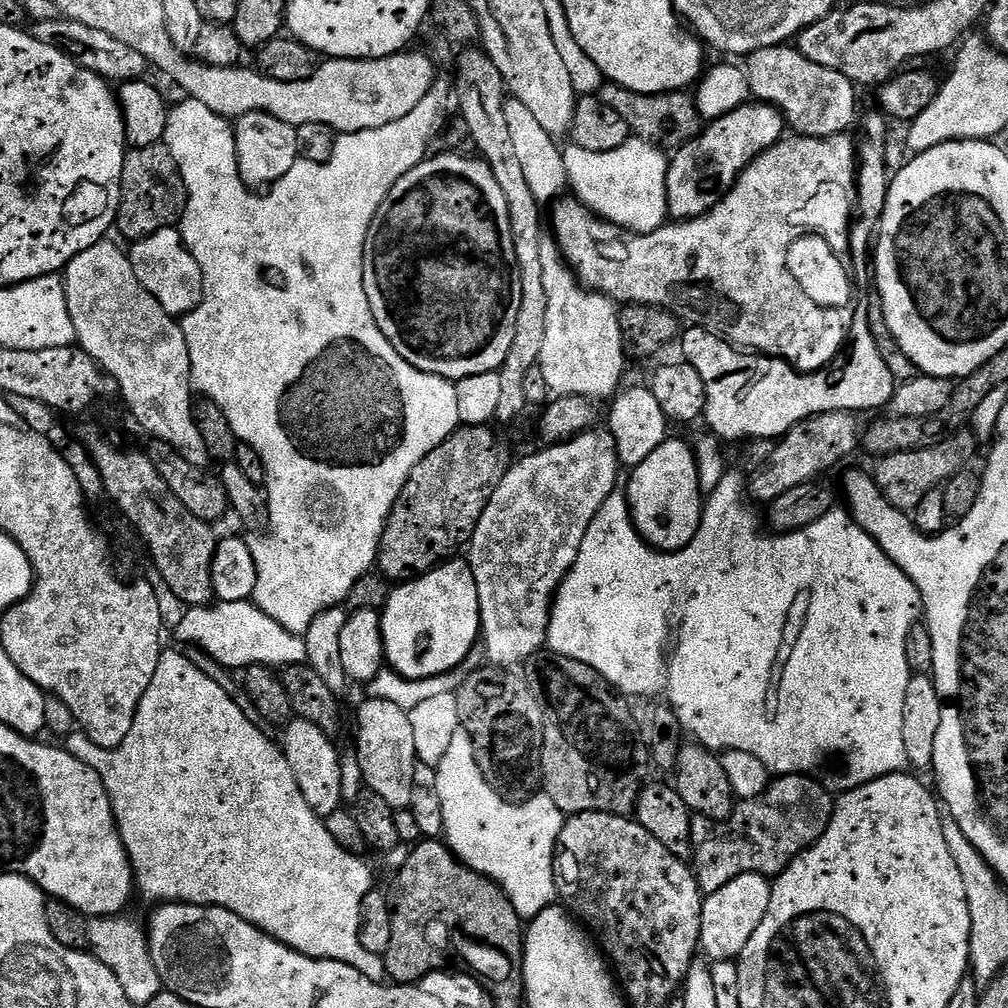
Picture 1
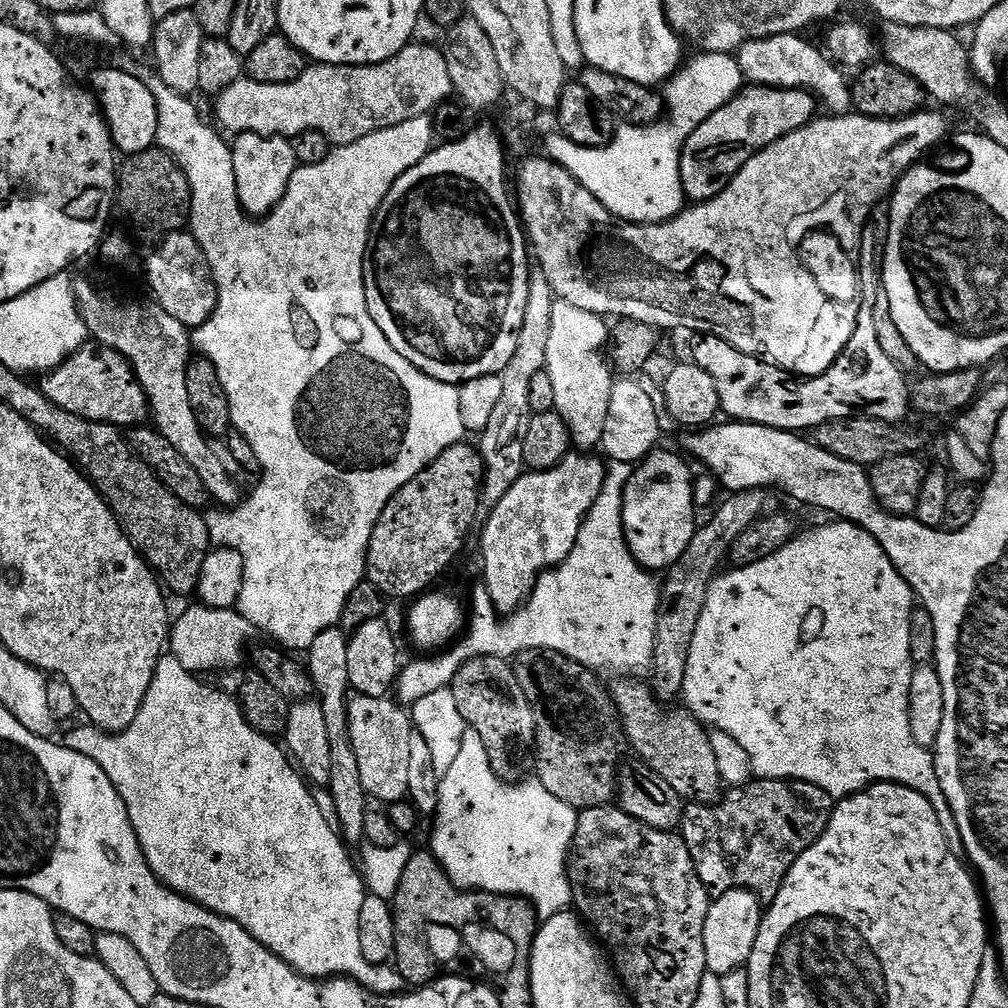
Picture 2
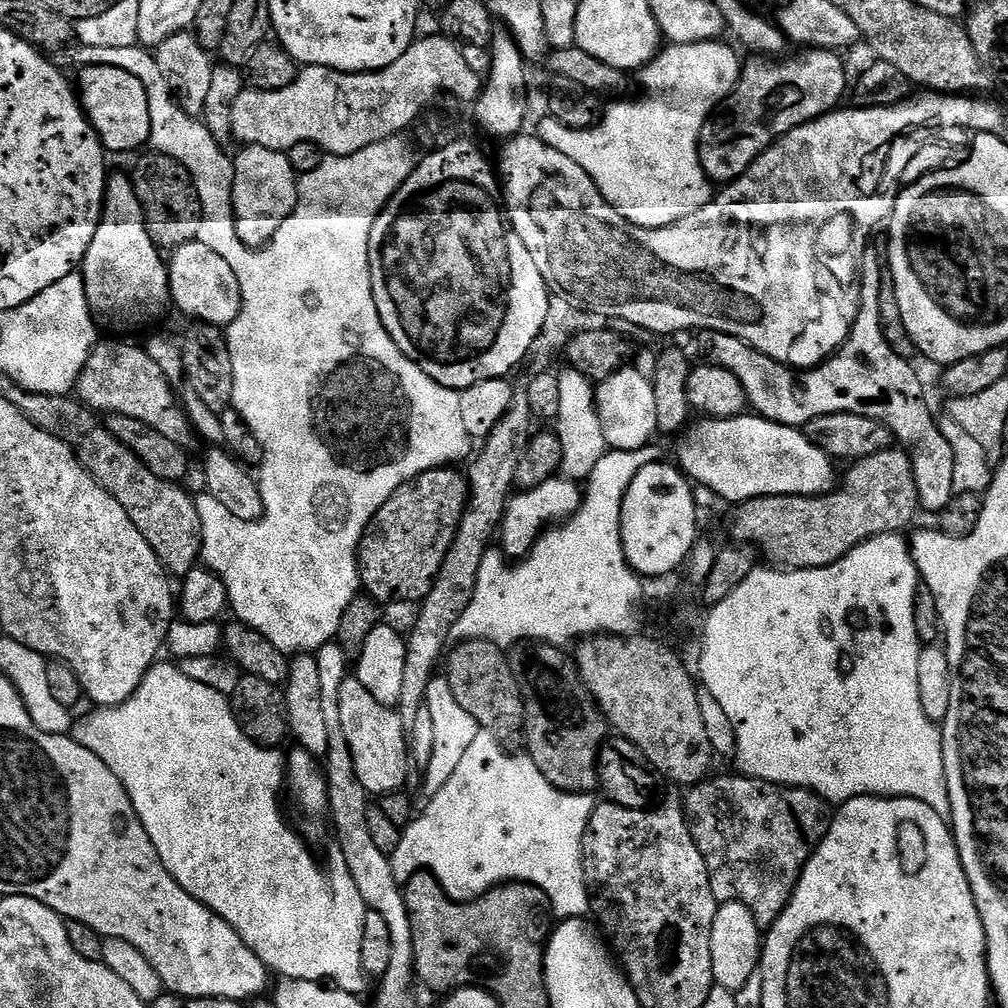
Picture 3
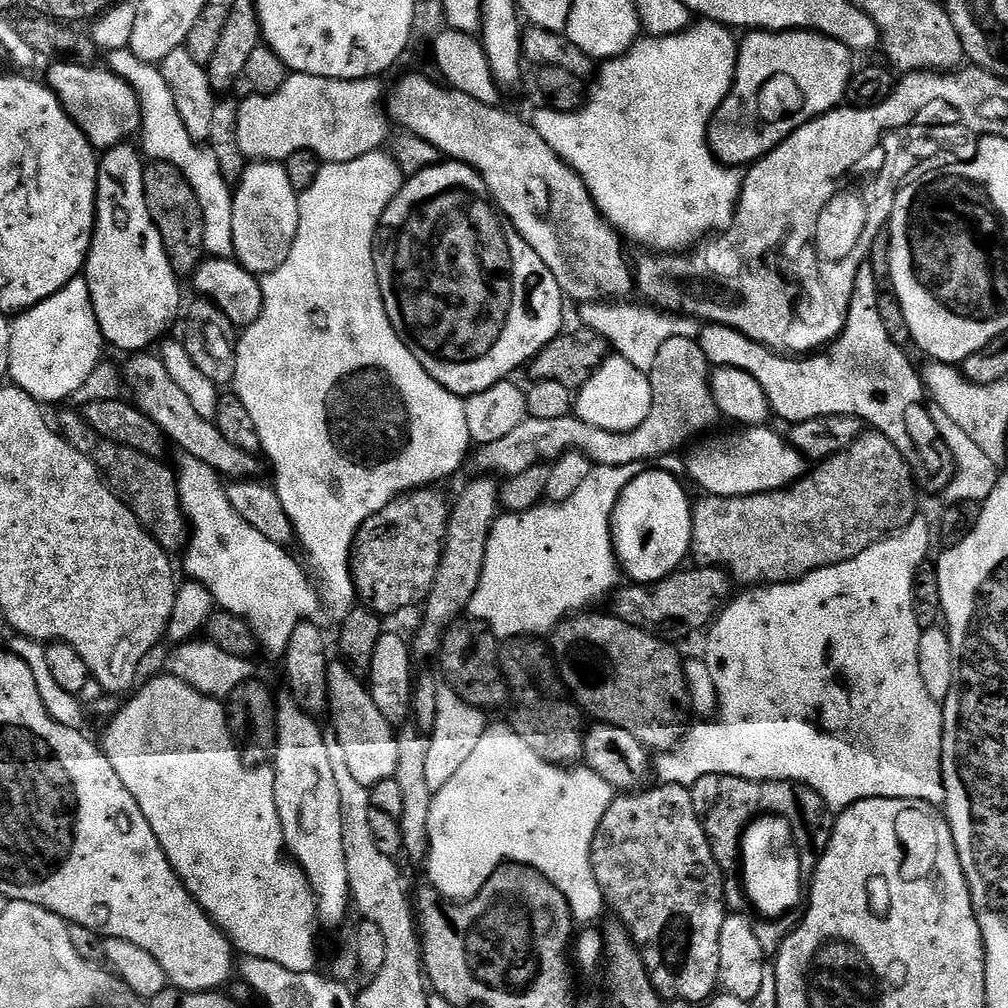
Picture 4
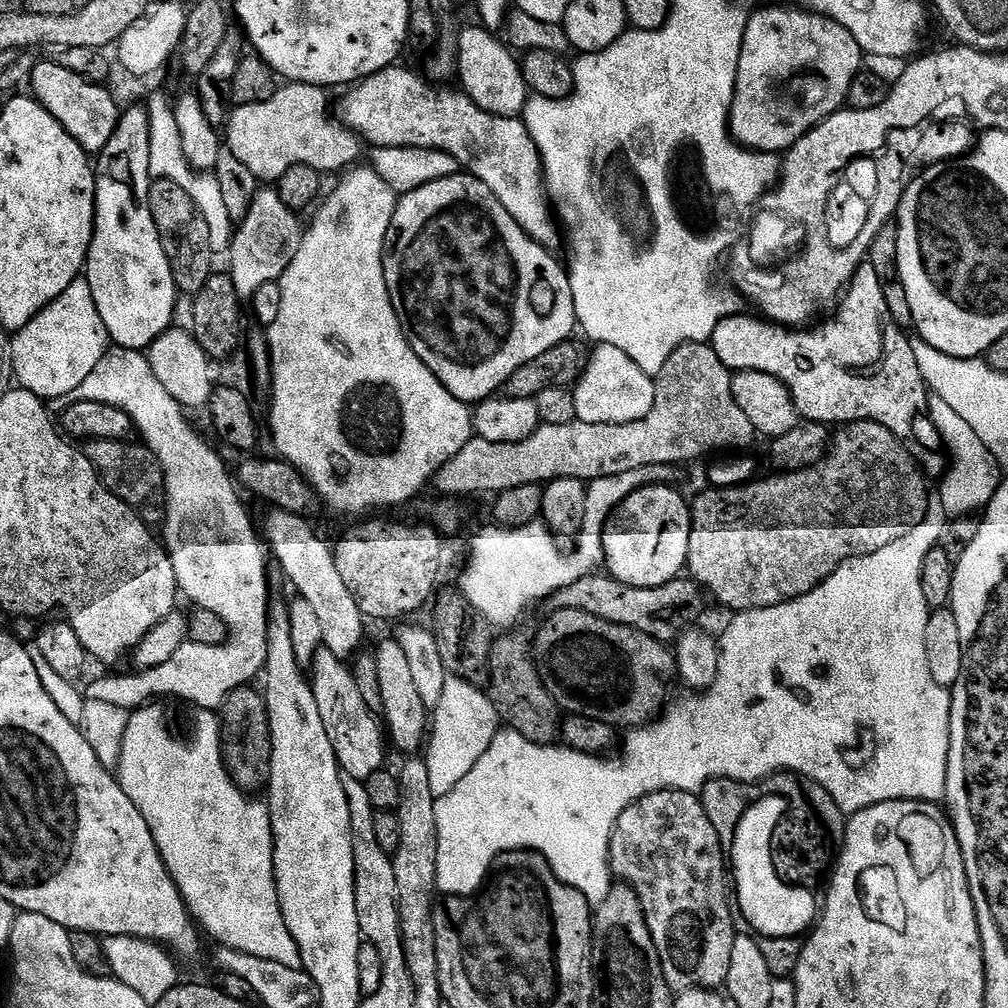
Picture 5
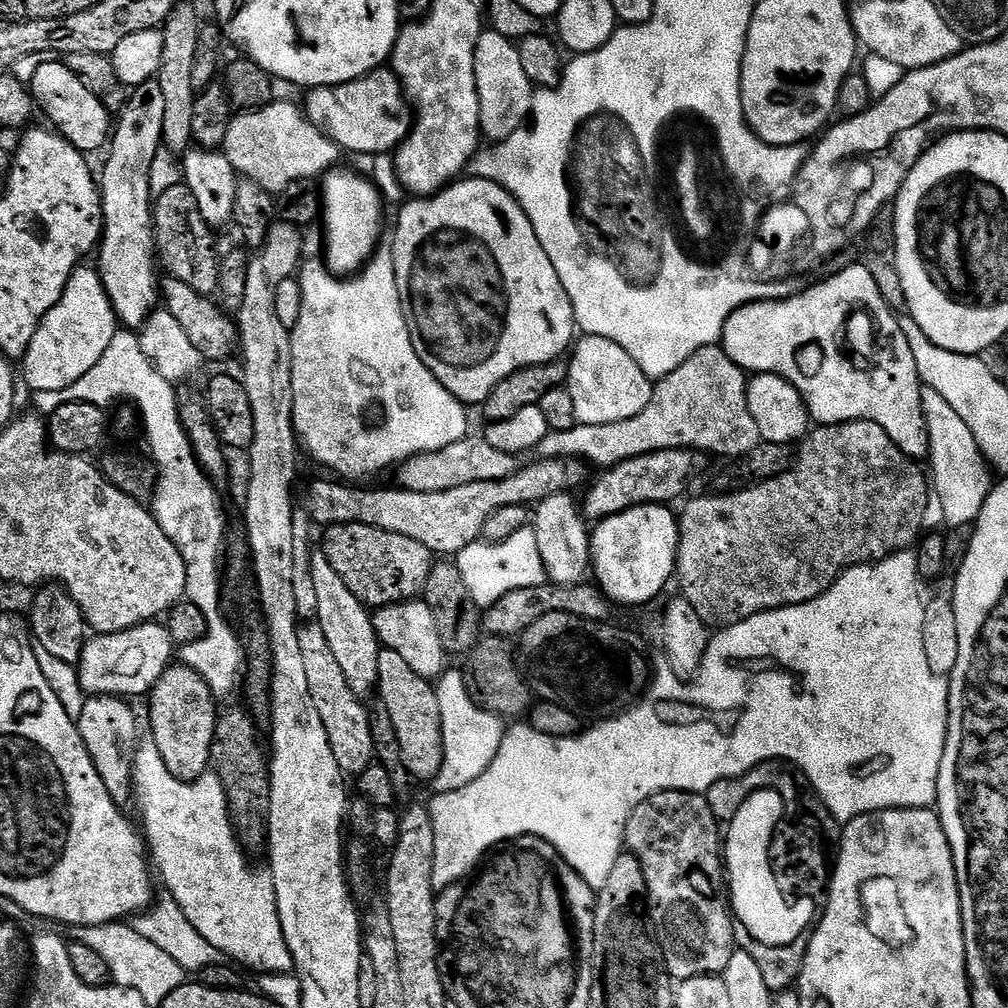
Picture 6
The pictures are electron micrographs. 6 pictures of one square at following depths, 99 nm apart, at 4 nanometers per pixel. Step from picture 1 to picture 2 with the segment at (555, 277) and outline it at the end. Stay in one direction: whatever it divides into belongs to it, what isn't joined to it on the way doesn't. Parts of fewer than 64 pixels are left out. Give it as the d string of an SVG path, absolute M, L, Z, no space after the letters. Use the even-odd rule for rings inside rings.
M557 299L550 318L550 342L546 346L544 366L554 386L555 412L566 422L573 445L580 450L601 447L610 410L614 372L606 355L610 328L604 324L607 324L605 317L590 310L578 310L578 306L570 306L570 302L561 299Z

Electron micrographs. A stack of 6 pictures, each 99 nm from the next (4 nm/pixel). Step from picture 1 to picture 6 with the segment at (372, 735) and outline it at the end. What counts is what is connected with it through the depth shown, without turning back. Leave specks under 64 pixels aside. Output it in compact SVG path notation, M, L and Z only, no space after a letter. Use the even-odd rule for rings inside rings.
M308 622L299 629L298 647L302 650L310 695L313 696L314 706L322 718L322 726L326 726L330 750L334 750L334 762L338 762L345 777L358 777L374 760L374 739L371 738L369 709L365 701L350 690L350 685L346 683L346 674L342 674L338 667L338 661L330 651L330 642L326 642L326 634L322 634L319 623Z

